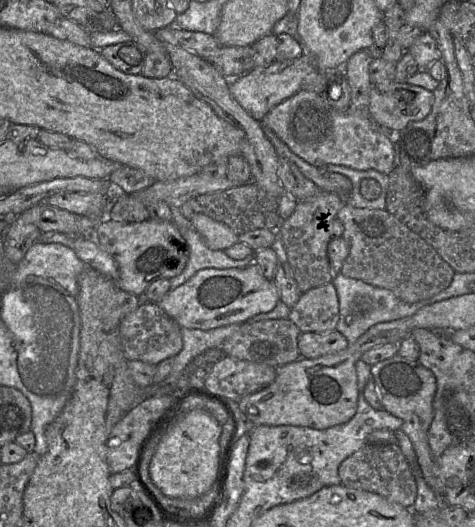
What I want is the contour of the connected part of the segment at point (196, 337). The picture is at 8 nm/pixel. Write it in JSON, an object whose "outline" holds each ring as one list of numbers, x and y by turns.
{"outline":[[235,323,214,329,201,330,180,327,183,340,182,350,174,357,170,374,163,381,166,384,175,383,185,367,205,350,221,347,222,343,240,329,242,324]]}

